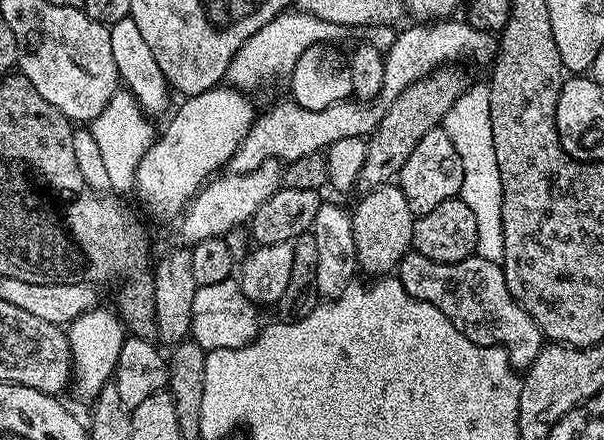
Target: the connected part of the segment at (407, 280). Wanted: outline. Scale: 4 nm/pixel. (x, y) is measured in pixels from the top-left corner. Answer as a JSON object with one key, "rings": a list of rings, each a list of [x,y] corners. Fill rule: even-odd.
{"rings":[[[410,252],[401,257],[395,277],[412,298],[439,308],[443,316],[451,320],[453,327],[463,332],[467,340],[471,340],[476,346],[499,346],[502,350],[506,350],[514,370],[518,372],[528,370],[535,356],[539,356],[543,345],[542,332],[535,324],[535,320],[531,320],[529,313],[515,300],[515,296],[511,296],[502,263],[483,260],[476,256],[458,262],[436,262],[427,260],[427,256],[422,254]]]}

